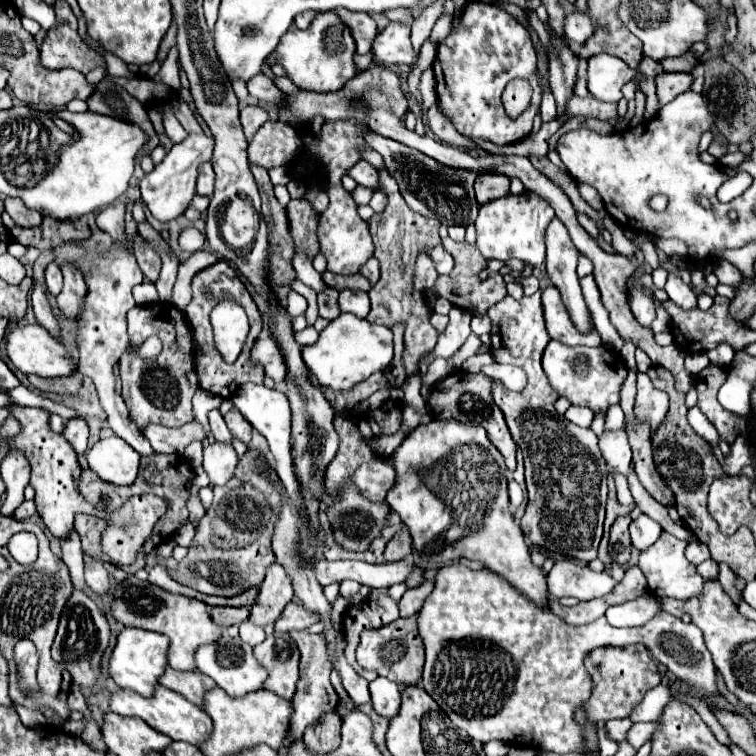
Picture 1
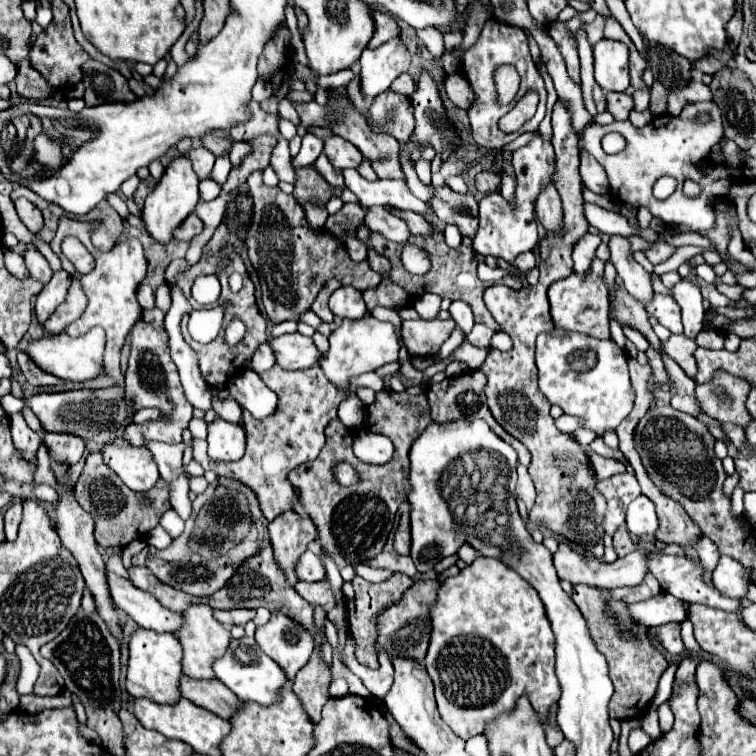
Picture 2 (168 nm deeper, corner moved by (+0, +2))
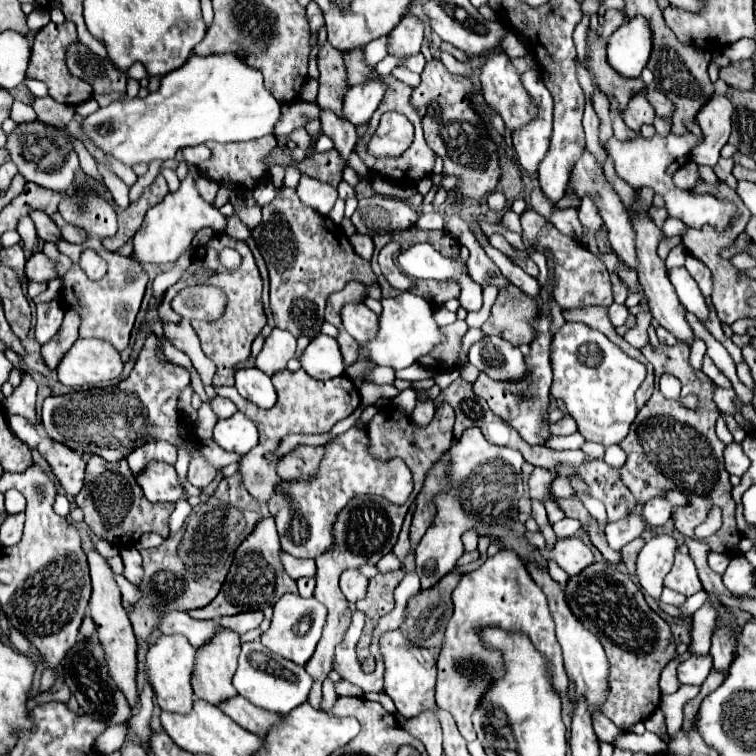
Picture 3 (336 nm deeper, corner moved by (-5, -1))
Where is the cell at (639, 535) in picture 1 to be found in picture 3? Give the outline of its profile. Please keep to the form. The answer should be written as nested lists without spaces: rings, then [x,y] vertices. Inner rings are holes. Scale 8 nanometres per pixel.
[[[670,490],[666,498],[650,498],[642,504],[642,518],[650,528],[660,528],[670,520],[672,508],[678,504],[686,504],[686,498],[678,490]]]

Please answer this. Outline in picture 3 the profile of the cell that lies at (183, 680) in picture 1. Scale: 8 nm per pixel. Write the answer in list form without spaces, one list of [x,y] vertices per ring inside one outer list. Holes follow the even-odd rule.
[[[234,696],[230,700],[224,700],[218,704],[218,708],[228,714],[236,724],[240,724],[244,730],[250,730],[256,736],[264,736],[270,726],[274,726],[280,718],[272,712],[266,712],[254,704],[250,704],[242,696]]]

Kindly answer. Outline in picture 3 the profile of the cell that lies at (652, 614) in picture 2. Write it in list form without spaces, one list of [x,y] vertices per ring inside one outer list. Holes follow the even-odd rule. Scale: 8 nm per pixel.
[[[702,590],[702,592],[696,592],[694,596],[690,596],[686,602],[684,602],[684,606],[680,606],[680,612],[684,614],[684,616],[692,616],[702,604],[704,604],[704,600],[706,600],[706,592]]]

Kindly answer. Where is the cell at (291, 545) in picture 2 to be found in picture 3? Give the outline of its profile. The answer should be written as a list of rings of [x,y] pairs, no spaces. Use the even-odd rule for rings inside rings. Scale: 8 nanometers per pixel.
[[[368,406],[360,416],[358,428],[350,428],[348,432],[336,436],[330,444],[326,444],[326,456],[316,478],[308,482],[282,480],[278,484],[268,508],[276,520],[284,552],[303,559],[316,559],[322,552],[326,552],[326,548],[332,544],[332,524],[336,520],[336,514],[346,506],[348,500],[358,494],[372,492],[388,498],[394,504],[404,504],[408,500],[412,492],[412,474],[408,466],[398,458],[380,462],[368,454],[366,424],[376,412],[376,406]]]

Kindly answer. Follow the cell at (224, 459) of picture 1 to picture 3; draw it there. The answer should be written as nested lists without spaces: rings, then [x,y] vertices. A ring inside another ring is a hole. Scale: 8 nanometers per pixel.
[[[236,412],[232,418],[218,420],[214,428],[214,442],[222,450],[244,456],[258,444],[258,430],[252,420],[248,420],[242,412]]]

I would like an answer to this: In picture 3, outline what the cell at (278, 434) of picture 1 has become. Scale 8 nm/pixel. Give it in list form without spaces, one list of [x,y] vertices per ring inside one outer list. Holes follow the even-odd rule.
[[[258,368],[238,370],[236,372],[236,390],[240,392],[240,396],[254,402],[258,408],[266,408],[266,410],[270,410],[278,400],[276,390],[270,382],[270,376]]]

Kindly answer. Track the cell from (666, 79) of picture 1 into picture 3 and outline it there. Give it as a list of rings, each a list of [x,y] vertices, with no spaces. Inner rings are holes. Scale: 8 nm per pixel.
[[[714,94],[696,114],[696,122],[700,124],[702,132],[706,134],[704,144],[700,144],[692,160],[696,164],[706,164],[706,166],[716,166],[720,158],[722,146],[728,142],[730,136],[730,118],[732,118],[732,104],[726,96]]]

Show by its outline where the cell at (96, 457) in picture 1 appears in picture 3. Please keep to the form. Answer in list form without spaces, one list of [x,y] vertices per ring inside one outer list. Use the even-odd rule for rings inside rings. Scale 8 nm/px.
[[[150,462],[138,476],[138,486],[150,502],[176,502],[184,496],[184,490],[176,478],[176,470],[166,462]]]

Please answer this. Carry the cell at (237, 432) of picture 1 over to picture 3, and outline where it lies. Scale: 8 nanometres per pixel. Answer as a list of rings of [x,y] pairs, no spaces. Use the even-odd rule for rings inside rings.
[[[216,396],[216,398],[210,402],[210,406],[212,406],[212,410],[218,414],[218,418],[230,418],[232,414],[238,412],[238,408],[234,406],[234,402],[232,402],[232,400],[226,400],[226,398],[222,398],[222,396]]]

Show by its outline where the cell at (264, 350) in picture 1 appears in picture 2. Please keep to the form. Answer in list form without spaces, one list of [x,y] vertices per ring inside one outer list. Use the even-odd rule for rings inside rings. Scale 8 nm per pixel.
[[[291,333],[285,337],[277,337],[269,341],[275,357],[277,357],[277,365],[283,369],[309,369],[319,365],[323,353],[315,347],[311,337],[303,337],[301,333]]]

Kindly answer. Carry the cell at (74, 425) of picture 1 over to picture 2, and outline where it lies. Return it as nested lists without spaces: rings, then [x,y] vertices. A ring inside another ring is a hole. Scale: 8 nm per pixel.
[[[45,433],[43,443],[49,449],[49,455],[53,461],[63,463],[67,467],[75,465],[83,457],[85,443],[77,435],[63,435],[63,433]]]

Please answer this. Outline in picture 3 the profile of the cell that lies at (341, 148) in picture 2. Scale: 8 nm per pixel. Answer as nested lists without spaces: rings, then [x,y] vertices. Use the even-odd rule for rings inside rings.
[[[322,110],[320,120],[322,120],[322,132],[328,138],[332,138],[336,152],[348,164],[348,158],[354,152],[354,144],[356,144],[356,128],[354,128],[354,124],[340,120],[330,110]]]

